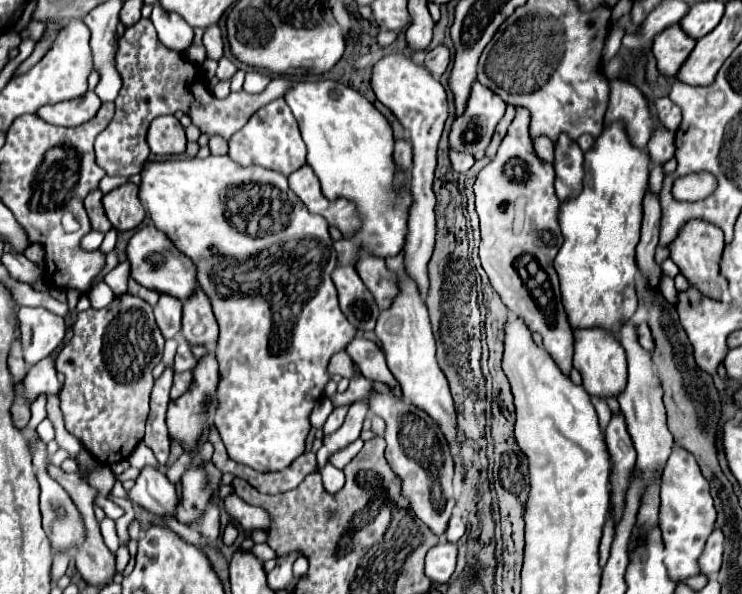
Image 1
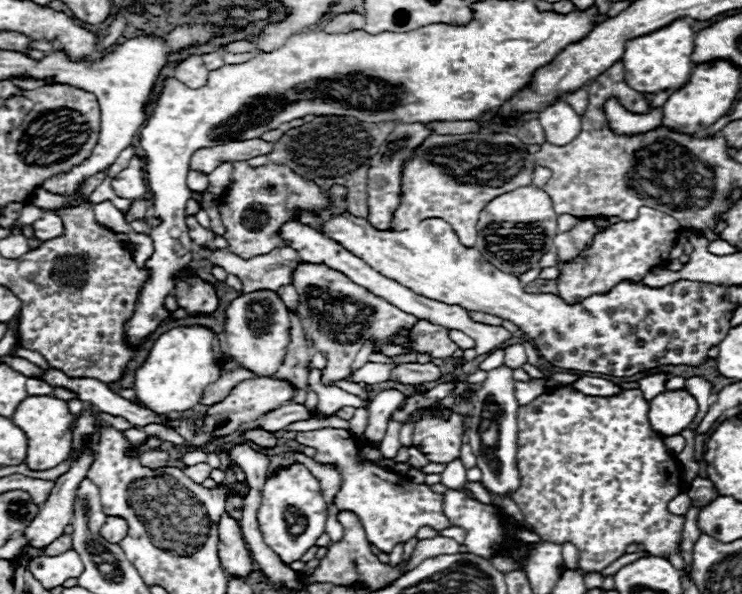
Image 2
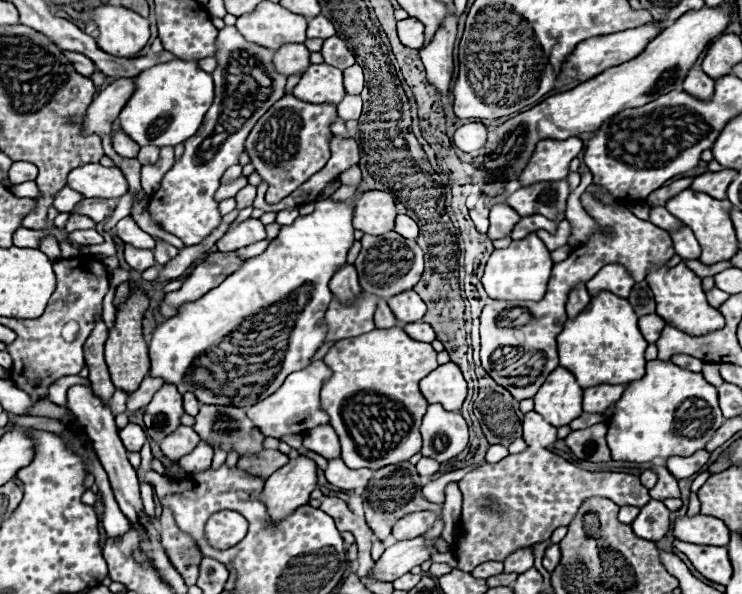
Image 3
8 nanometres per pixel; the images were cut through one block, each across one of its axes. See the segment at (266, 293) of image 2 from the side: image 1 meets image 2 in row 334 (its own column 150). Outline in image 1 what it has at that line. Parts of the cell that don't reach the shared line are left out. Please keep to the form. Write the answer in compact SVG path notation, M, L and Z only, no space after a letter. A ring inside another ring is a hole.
M154 224L140 228L126 246L126 258L130 262L130 278L134 278L140 286L156 290L160 294L170 294L178 300L186 300L196 290L196 268L188 256L184 256L176 246L160 232Z

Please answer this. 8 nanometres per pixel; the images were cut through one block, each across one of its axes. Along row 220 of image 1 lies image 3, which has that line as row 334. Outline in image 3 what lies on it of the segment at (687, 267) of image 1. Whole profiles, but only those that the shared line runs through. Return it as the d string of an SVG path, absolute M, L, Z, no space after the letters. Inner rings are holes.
M682 262L672 270L668 266L660 266L648 272L646 276L650 290L654 292L656 312L666 320L666 324L674 324L674 328L682 328L690 332L690 336L702 336L704 332L716 332L724 324L724 316L706 302L706 294L702 290L702 278L698 278L690 268Z

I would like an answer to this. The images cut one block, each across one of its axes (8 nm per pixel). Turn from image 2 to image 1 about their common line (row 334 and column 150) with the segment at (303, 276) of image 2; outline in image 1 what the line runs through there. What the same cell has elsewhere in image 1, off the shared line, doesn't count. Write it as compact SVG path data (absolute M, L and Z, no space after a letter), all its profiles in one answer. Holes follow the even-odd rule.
M124 294L116 296L114 302L102 310L78 312L74 322L74 336L60 352L56 360L56 370L66 376L60 390L62 412L68 432L72 432L88 452L102 464L114 464L130 456L136 444L144 438L144 424L148 418L148 400L154 386L152 368L162 360L164 336L156 326L152 306L138 296Z

